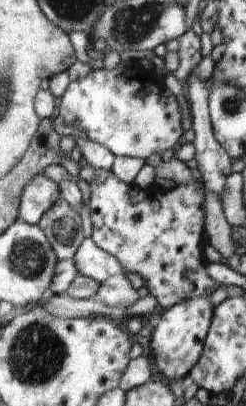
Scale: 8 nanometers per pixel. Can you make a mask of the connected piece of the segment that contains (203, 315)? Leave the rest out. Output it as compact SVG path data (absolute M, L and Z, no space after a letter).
M208 296L187 299L177 303L170 310L163 311L161 321L151 333L150 357L167 381L186 377L198 364L207 335L210 333L211 323L214 321L215 310L216 307Z

